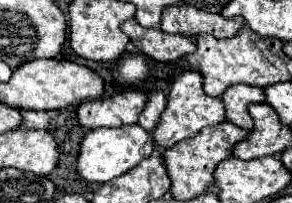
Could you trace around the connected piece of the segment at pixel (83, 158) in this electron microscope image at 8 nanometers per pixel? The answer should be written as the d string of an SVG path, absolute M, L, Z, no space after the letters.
M124 125L114 129L94 129L90 131L82 143L80 143L80 155L76 171L82 179L92 183L108 183L122 173L136 167L142 159L150 157L154 151L154 141L148 131L144 131L140 125Z

